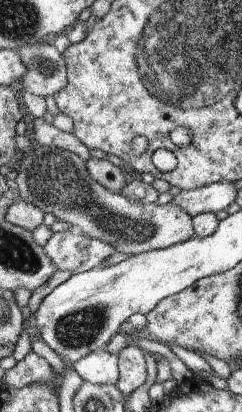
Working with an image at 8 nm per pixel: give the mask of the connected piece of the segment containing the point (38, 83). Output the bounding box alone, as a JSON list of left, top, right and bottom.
[17,41,68,98]

